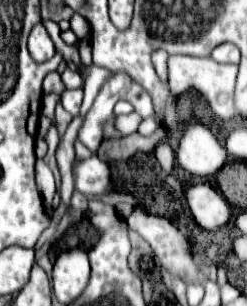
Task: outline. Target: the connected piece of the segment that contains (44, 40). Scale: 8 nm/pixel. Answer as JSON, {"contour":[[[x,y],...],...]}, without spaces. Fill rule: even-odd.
{"contour":[[[41,23],[35,25],[29,35],[29,53],[31,53],[31,59],[37,63],[49,61],[55,55],[55,45]]]}

